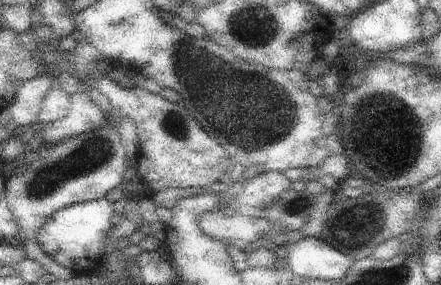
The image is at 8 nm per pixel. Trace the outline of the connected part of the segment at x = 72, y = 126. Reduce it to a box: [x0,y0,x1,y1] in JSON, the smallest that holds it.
[34,91,109,146]

